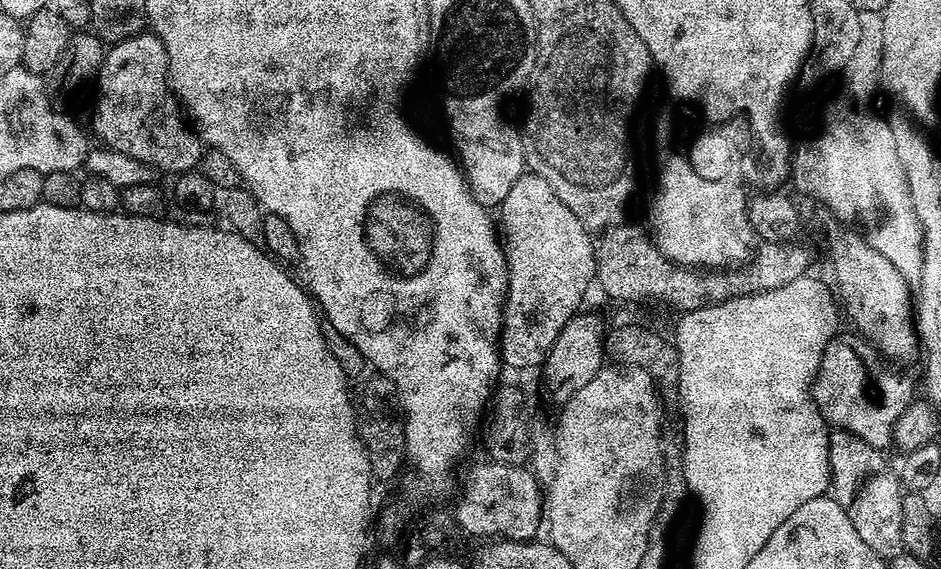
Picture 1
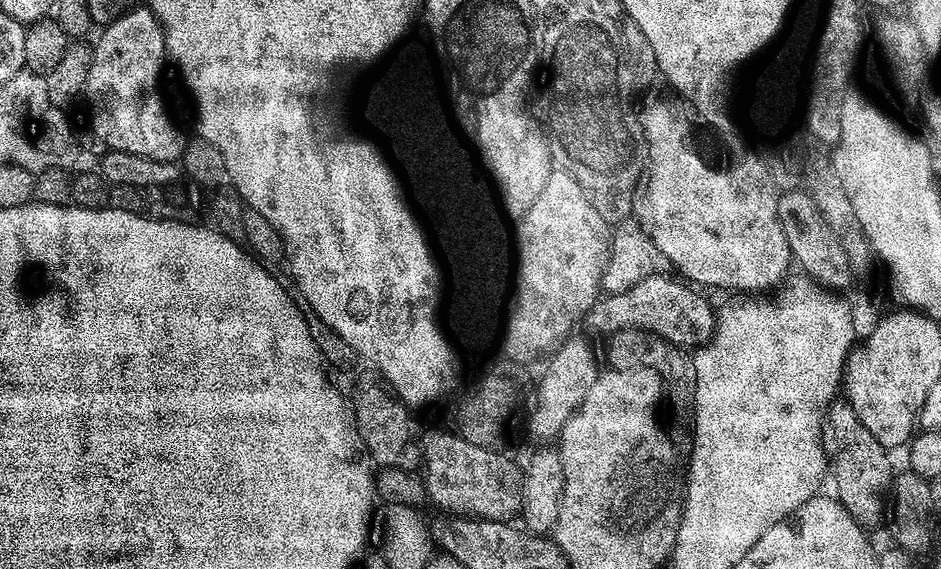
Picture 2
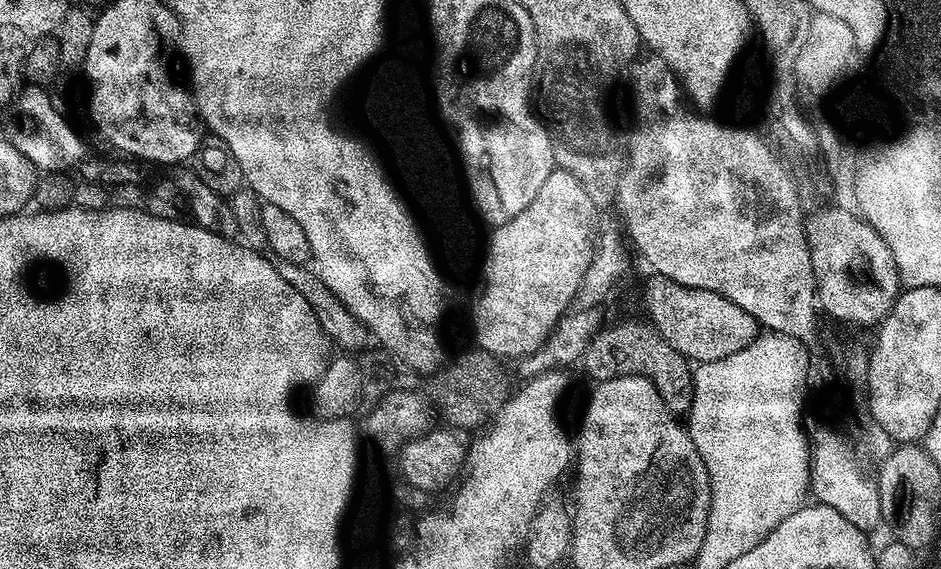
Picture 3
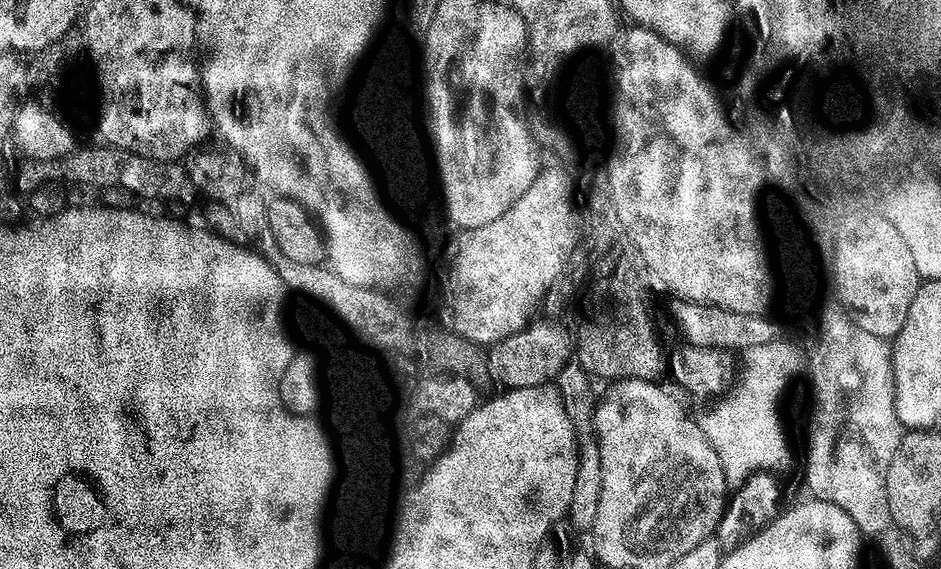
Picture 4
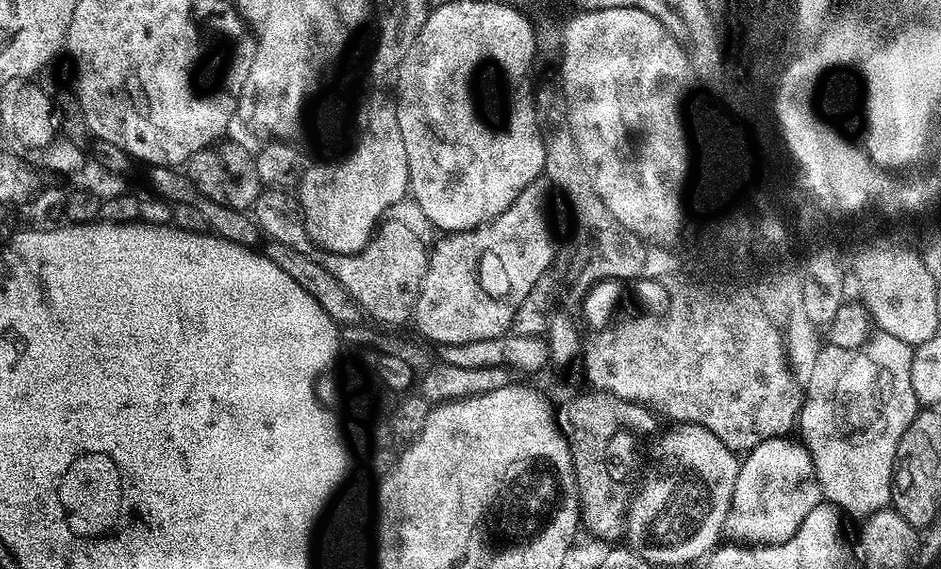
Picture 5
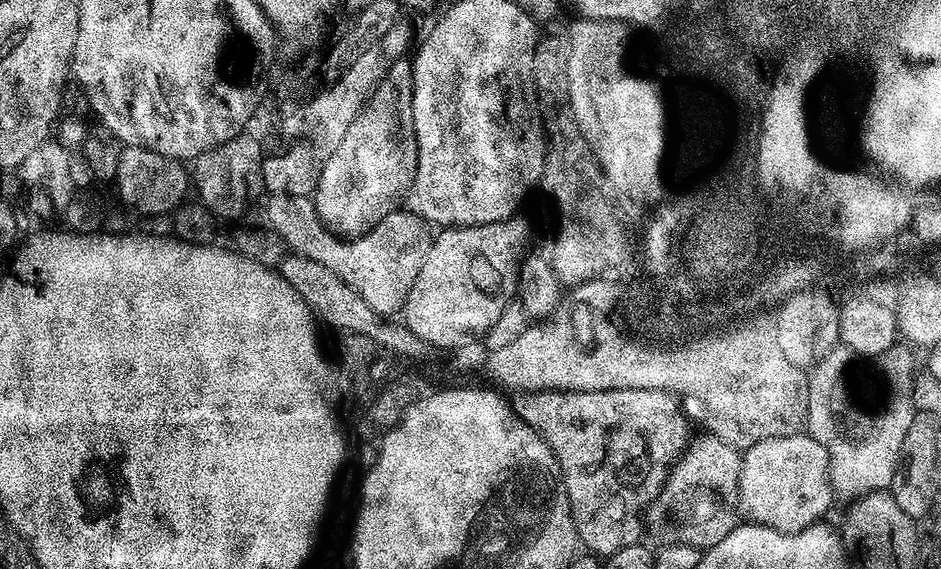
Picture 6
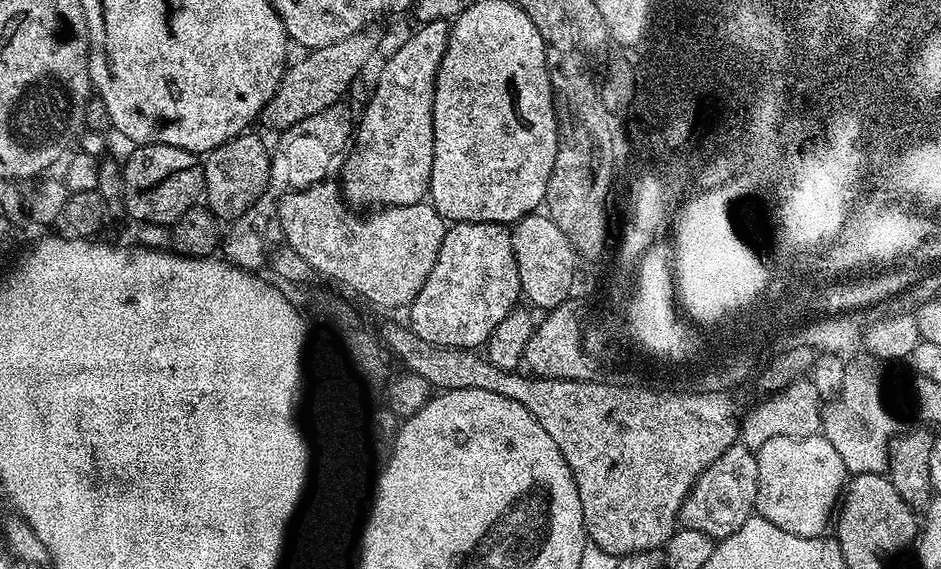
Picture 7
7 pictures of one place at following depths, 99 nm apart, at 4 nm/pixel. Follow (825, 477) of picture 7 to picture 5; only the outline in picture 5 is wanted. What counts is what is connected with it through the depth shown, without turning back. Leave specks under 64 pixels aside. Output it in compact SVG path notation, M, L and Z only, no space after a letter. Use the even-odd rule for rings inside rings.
M792 438L762 442L740 460L723 535L740 546L767 546L786 542L802 526L806 514L821 503L812 465L801 445Z

